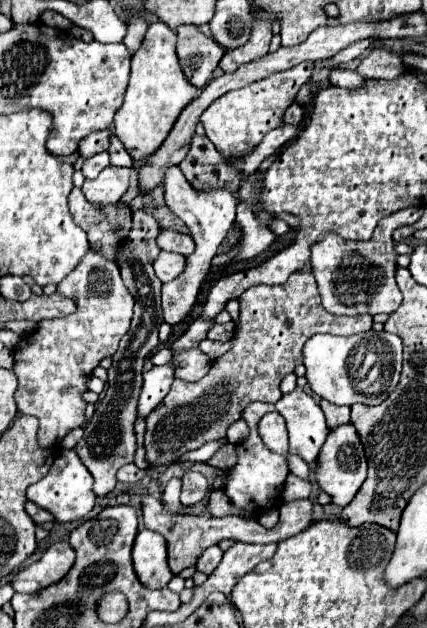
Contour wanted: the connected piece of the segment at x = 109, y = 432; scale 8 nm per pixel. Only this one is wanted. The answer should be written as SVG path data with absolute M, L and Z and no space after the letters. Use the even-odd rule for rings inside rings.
M134 212L134 226L128 234L128 240L120 246L120 272L126 288L132 292L136 300L134 320L130 332L120 340L120 348L114 354L112 368L108 370L108 390L100 396L96 404L96 412L84 428L84 438L78 442L76 452L84 466L94 476L94 492L96 496L106 496L116 486L116 472L124 466L134 462L136 452L136 436L134 436L134 422L136 422L136 400L142 388L142 366L150 352L158 346L158 328L164 322L160 312L160 290L162 282L154 274L154 260L160 254L156 238L160 234L160 226L156 218L148 212Z

